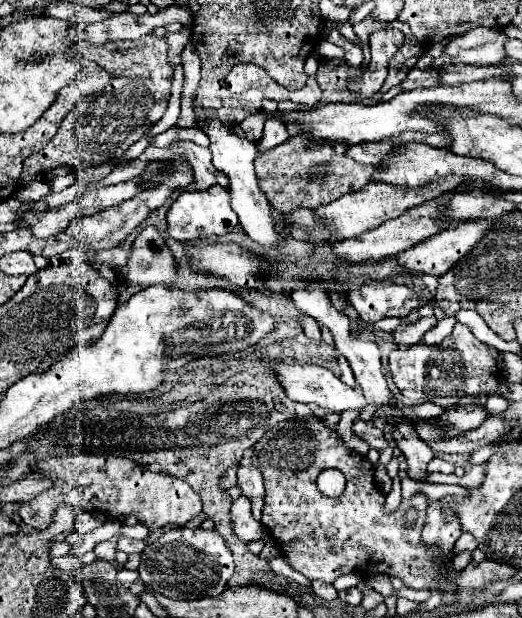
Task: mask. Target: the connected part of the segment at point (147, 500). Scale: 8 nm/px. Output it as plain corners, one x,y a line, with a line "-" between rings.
65,455
51,457
37,465
47,477
53,477
57,485
51,491
41,493
33,501
23,503
19,509
21,519
35,527
45,529
51,523
51,513
57,505
73,497
73,505
79,511
103,511
113,517
135,515
147,529
158,529
165,525
185,525
193,515
201,511
199,495
177,477
153,473
123,457
97,457
97,455

